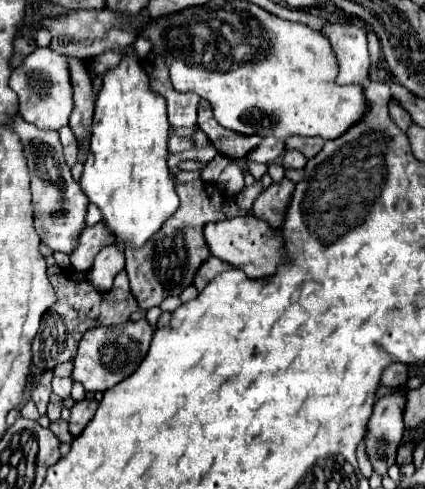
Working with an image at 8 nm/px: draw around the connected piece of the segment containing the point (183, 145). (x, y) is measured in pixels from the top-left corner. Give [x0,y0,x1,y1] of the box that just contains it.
[168,135,194,151]

